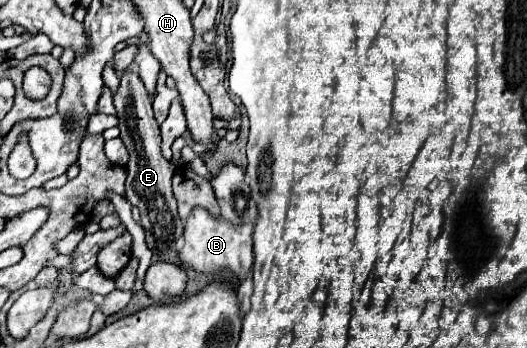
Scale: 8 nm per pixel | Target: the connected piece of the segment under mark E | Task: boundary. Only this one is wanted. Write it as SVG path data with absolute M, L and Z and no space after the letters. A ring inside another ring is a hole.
M133 69L125 71L121 77L119 91L115 93L115 107L117 107L121 139L131 155L129 163L127 163L125 197L131 205L139 207L141 225L147 233L145 243L159 257L161 253L167 253L177 245L185 225L177 213L177 201L171 191L171 177L175 173L175 167L161 153L161 135L159 135L159 125L153 117L151 99L147 95L143 81L139 79L139 75Z

